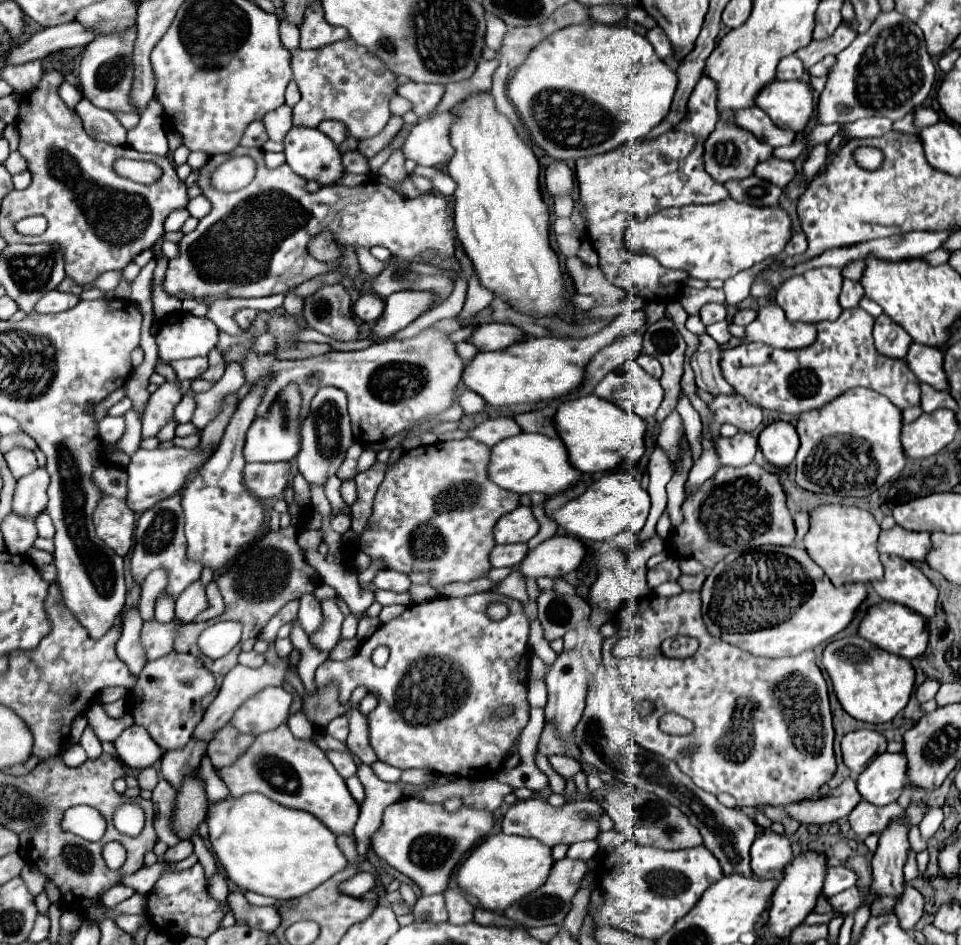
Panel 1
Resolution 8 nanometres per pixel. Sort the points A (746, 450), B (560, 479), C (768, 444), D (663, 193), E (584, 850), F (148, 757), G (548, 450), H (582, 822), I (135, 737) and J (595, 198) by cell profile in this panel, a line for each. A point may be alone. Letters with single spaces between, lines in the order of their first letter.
A
B G
C
D J
E
F I
H

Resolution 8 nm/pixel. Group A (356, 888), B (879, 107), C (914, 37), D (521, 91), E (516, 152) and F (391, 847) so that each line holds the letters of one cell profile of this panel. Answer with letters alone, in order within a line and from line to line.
A
B C
D
E
F

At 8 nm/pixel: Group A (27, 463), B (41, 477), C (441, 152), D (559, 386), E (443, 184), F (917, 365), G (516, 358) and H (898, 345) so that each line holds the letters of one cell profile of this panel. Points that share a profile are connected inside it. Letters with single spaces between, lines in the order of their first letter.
A
B
C
D G
E
F
H

